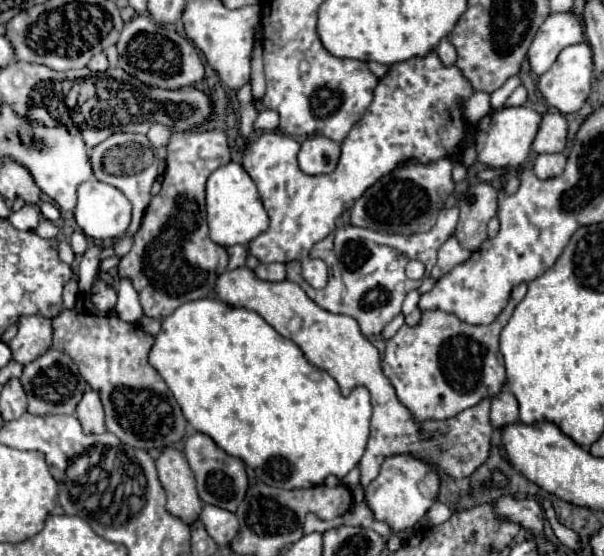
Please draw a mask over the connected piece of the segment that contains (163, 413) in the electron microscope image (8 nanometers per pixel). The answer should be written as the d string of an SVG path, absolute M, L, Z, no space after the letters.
M80 295L74 309L62 309L62 313L52 319L52 329L52 347L72 357L86 383L100 393L106 411L106 429L110 433L114 433L122 443L128 443L138 449L164 449L182 439L182 435L186 433L186 419L180 411L180 405L176 403L174 395L170 393L158 371L148 365L148 355L154 345L152 335L148 335L140 325L124 323L116 315L116 311L98 311L88 295Z

